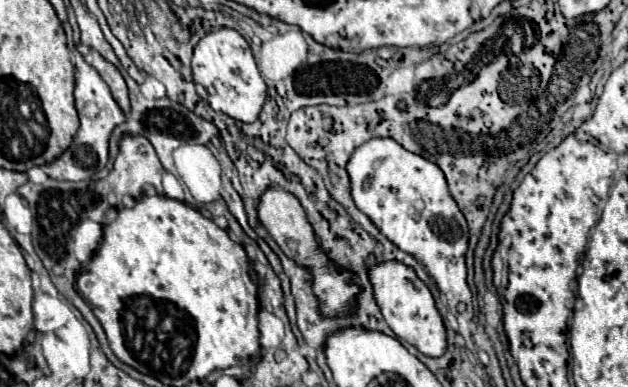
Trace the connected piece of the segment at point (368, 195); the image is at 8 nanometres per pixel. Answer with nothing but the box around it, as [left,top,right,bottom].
[346,138,476,352]

